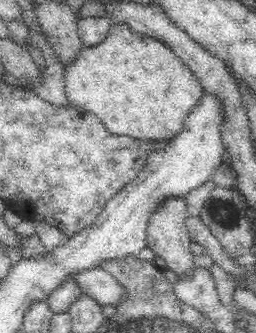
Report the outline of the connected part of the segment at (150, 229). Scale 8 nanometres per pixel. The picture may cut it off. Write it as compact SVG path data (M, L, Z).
M184 198L168 200L161 209L157 211L155 216L150 218L147 227L147 247L150 247L155 255L162 257L167 265L167 269L174 271L177 280L189 280L193 276L195 268L194 253L190 248L192 240L184 225L184 217L186 217L186 208Z

